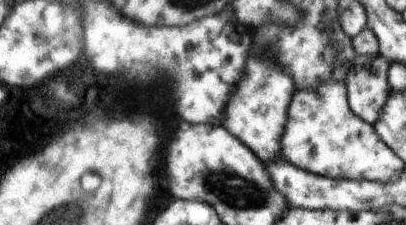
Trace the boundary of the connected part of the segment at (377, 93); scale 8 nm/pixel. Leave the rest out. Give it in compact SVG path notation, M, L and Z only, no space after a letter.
M359 54L352 60L344 86L347 86L348 105L361 120L373 125L387 102L390 88L387 80L389 62L383 56L364 57Z

